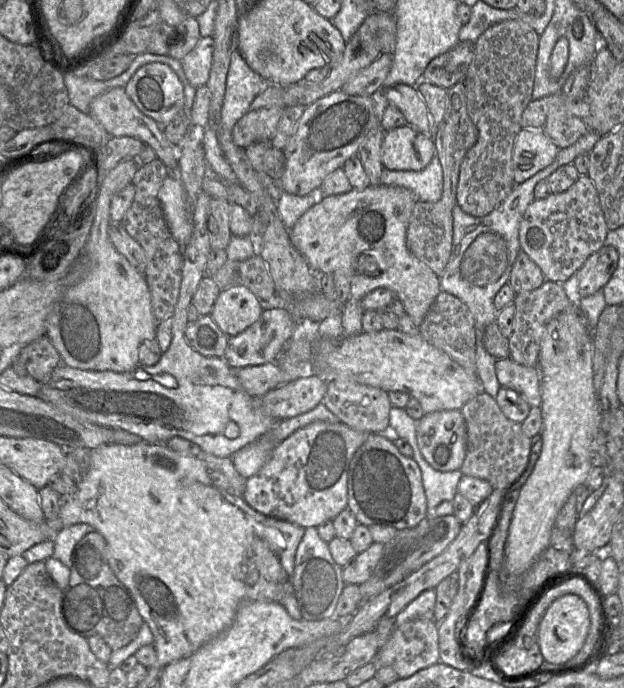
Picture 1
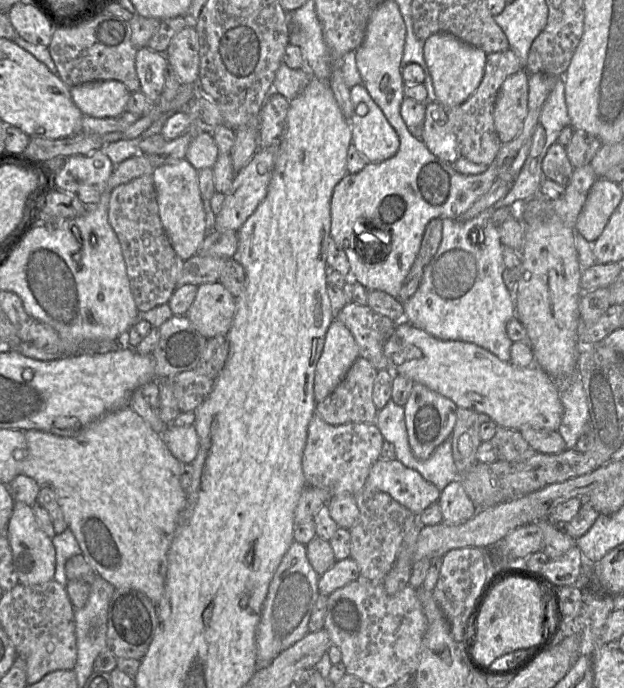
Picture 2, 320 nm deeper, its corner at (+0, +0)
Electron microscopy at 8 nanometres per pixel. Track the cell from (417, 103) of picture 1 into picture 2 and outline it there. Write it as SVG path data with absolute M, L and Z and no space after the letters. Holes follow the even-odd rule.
M427 101L422 141L435 156L447 163L454 163L458 157L457 137L445 109L437 101Z

